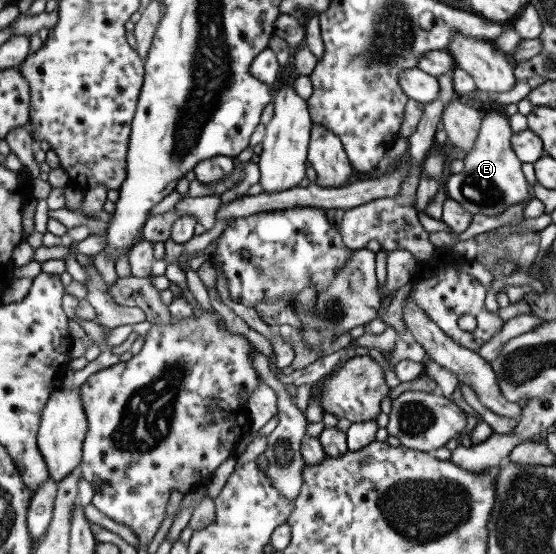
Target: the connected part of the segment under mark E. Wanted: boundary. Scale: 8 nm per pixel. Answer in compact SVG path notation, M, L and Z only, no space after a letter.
M500 112L482 113L479 131L471 152L465 156L461 174L450 174L444 194L467 212L494 216L512 204L527 199L527 182L521 172L521 162L511 149L512 132L509 122Z

